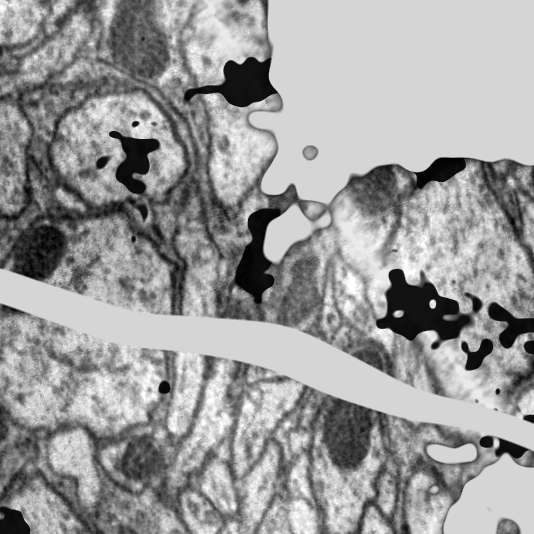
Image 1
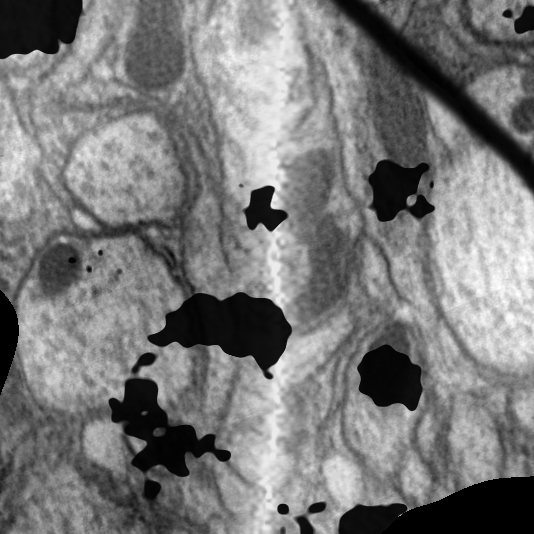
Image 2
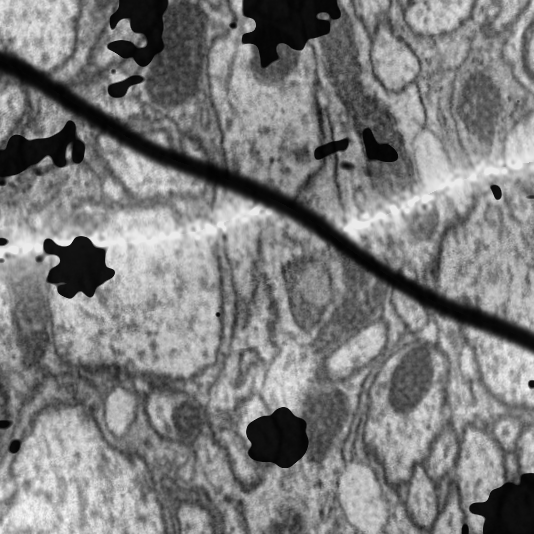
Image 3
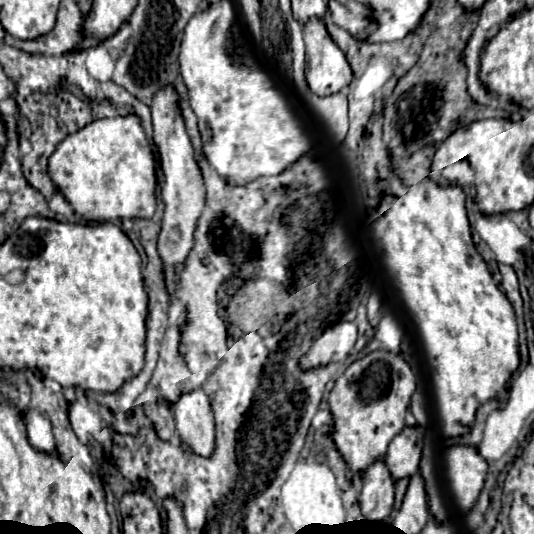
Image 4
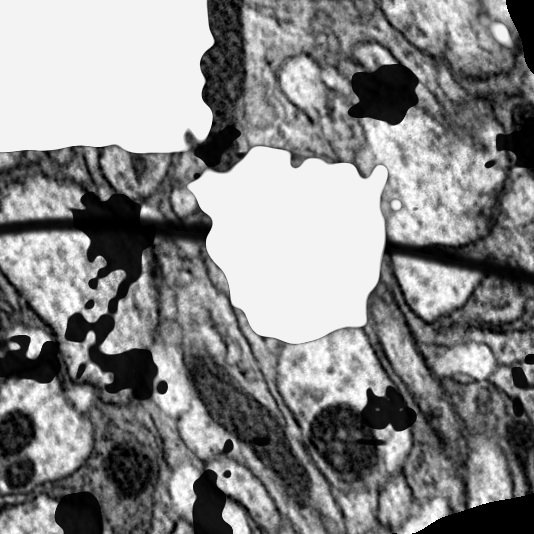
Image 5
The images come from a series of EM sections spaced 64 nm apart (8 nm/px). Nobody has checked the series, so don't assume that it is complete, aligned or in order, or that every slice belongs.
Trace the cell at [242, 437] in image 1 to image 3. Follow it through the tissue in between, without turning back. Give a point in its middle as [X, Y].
[369, 342]

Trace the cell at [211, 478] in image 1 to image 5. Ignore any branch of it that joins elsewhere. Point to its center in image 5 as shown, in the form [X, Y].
[300, 79]

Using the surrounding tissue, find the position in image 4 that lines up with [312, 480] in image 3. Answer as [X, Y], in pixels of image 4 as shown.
[255, 490]

